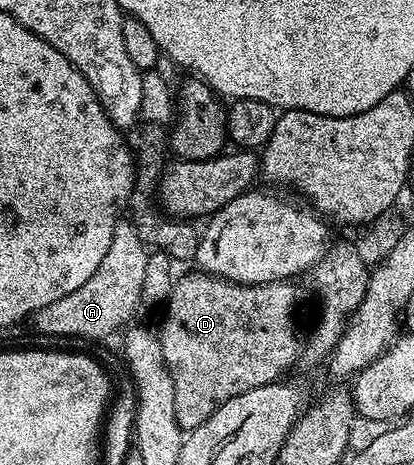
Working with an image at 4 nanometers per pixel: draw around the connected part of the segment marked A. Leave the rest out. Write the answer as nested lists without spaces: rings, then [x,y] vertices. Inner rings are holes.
[[[132,222],[117,223],[115,237],[111,237],[111,249],[107,249],[99,269],[95,269],[91,278],[79,285],[75,293],[67,293],[67,297],[35,312],[31,324],[39,334],[50,335],[53,339],[105,339],[117,330],[118,334],[132,320],[129,318],[133,310],[142,306],[143,277],[147,273],[149,257],[150,252]]]

